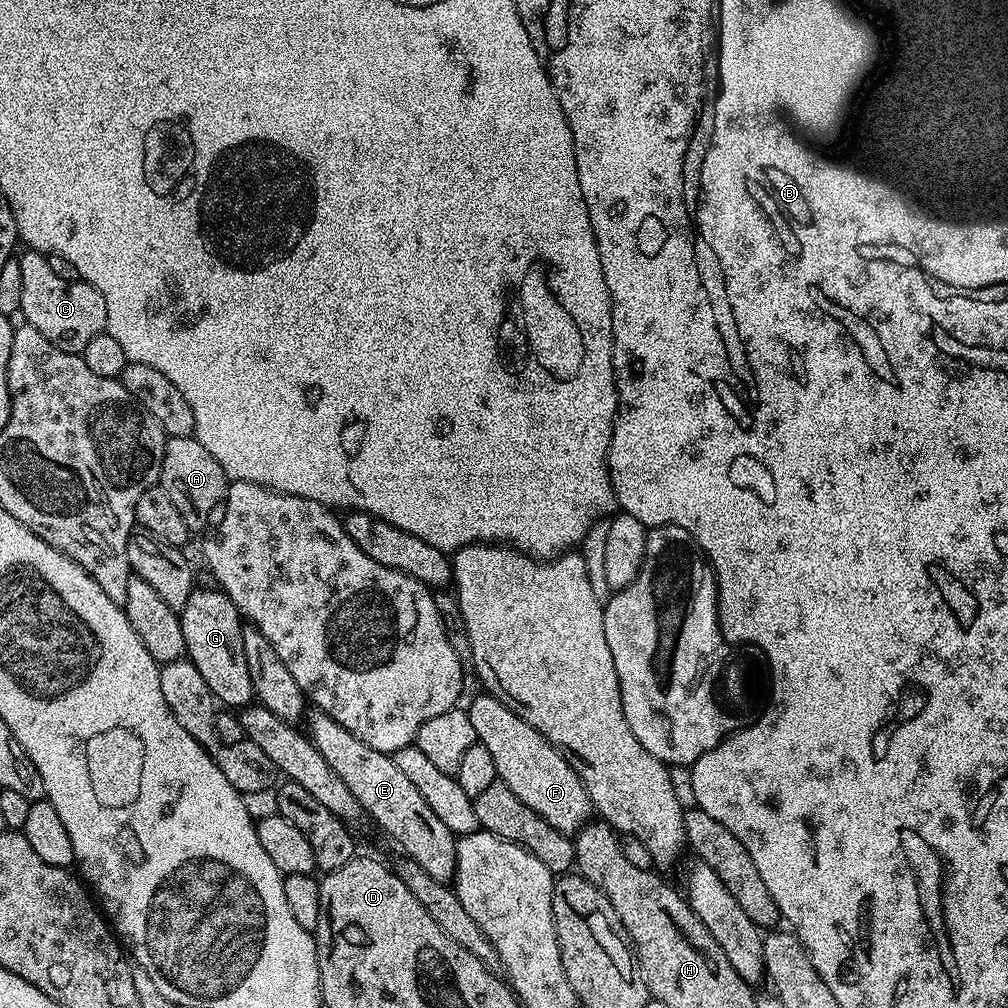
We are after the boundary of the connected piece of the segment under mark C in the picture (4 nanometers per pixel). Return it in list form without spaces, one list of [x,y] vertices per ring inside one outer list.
[[[25,251],[25,256],[19,257],[20,269],[22,270],[22,302],[20,303],[20,312],[27,323],[33,324],[58,350],[63,352],[83,353],[86,342],[94,338],[98,333],[105,331],[108,326],[106,318],[106,302],[102,299],[102,294],[94,290],[94,286],[84,283],[78,279],[74,282],[66,282],[66,278],[58,278],[54,270],[50,270],[48,256],[42,252]]]

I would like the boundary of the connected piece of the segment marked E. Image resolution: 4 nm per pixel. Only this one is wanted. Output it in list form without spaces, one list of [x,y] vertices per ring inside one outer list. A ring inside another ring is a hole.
[[[319,710],[307,713],[307,724],[308,739],[323,758],[326,758],[327,765],[338,774],[339,778],[342,778],[343,782],[346,782],[347,789],[354,794],[364,808],[365,817],[369,821],[372,819],[404,851],[403,855],[407,859],[418,862],[418,866],[422,866],[422,870],[426,870],[426,874],[430,874],[430,878],[445,882],[451,881],[456,875],[457,837],[446,826],[446,822],[442,822],[442,818],[438,818],[438,814],[434,814],[434,810],[430,810],[430,806],[426,806],[426,798],[422,798],[422,794],[418,794],[418,786],[414,786],[414,782],[410,782],[410,778],[406,778],[406,774],[402,774],[402,770],[398,770],[395,759],[387,752],[374,750],[374,746],[366,746],[366,742],[354,738],[354,734],[350,734],[350,730],[346,730],[346,726],[338,726],[338,722],[334,722],[334,718],[330,718]]]

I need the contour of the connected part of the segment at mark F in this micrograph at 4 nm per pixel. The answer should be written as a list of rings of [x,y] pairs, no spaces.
[[[491,694],[476,696],[472,700],[472,705],[467,705],[466,711],[470,718],[470,726],[474,726],[474,734],[478,743],[486,746],[490,754],[494,757],[494,766],[499,783],[510,786],[514,794],[534,814],[538,814],[554,830],[565,834],[575,834],[589,823],[594,809],[592,799],[588,796],[588,791],[583,782],[578,778],[578,774],[566,762],[566,758],[530,722],[518,718],[514,710],[507,708],[498,698]]]

